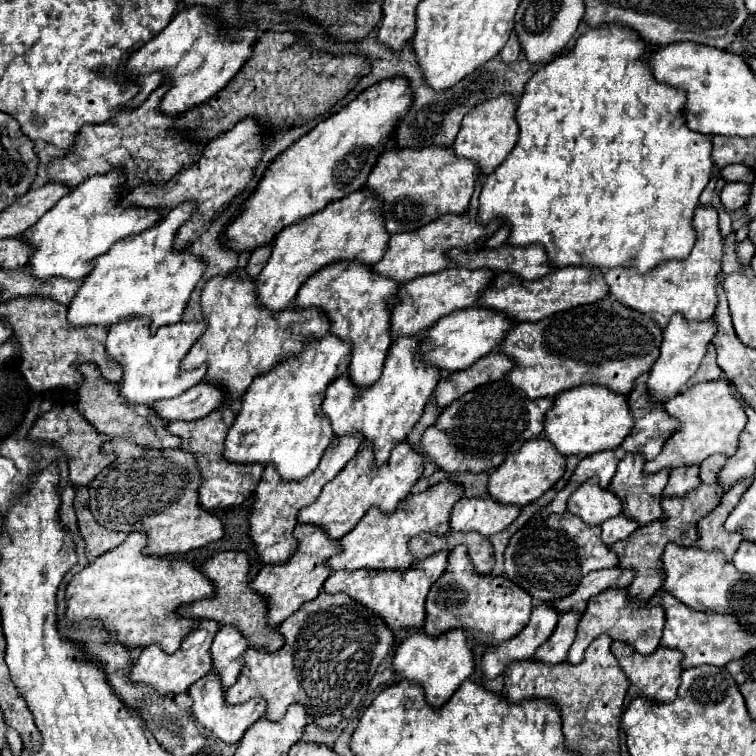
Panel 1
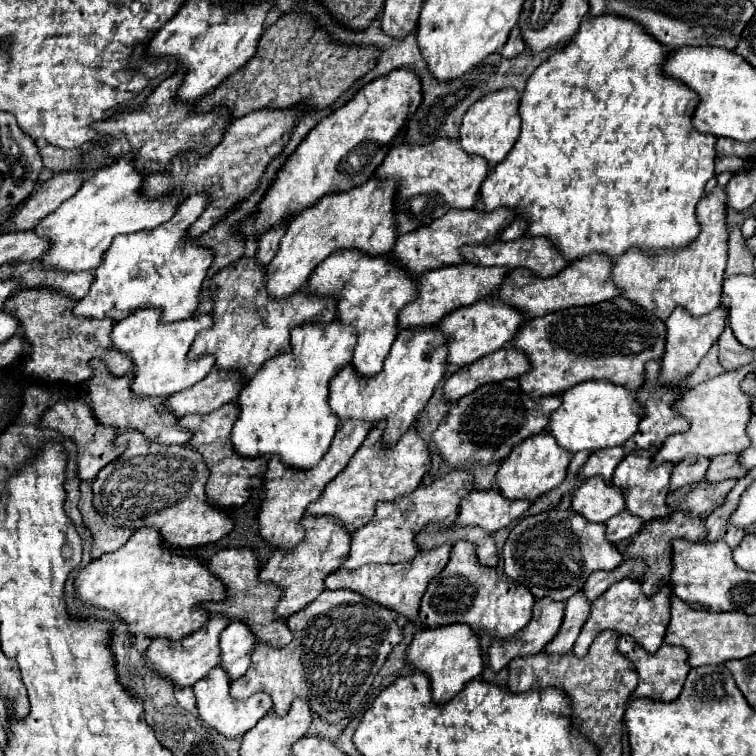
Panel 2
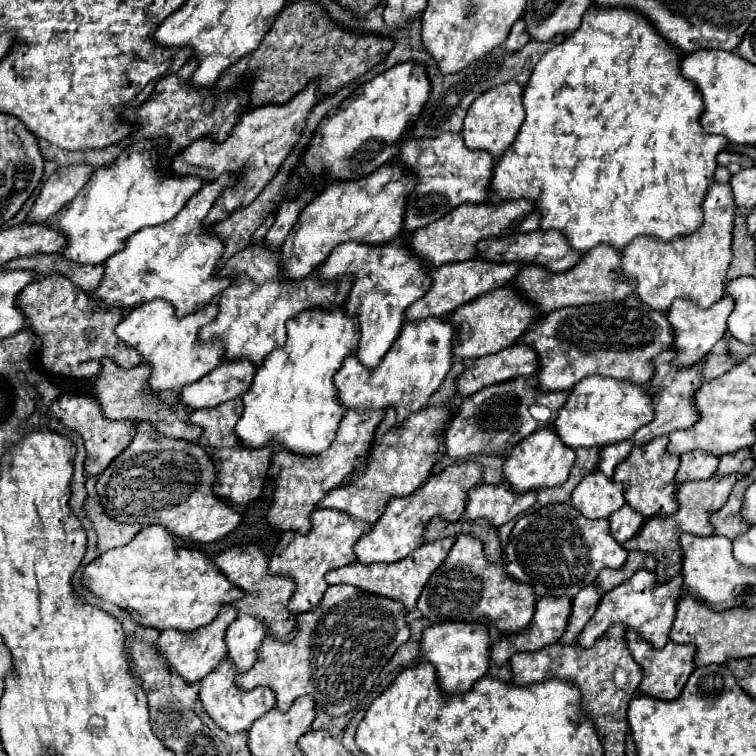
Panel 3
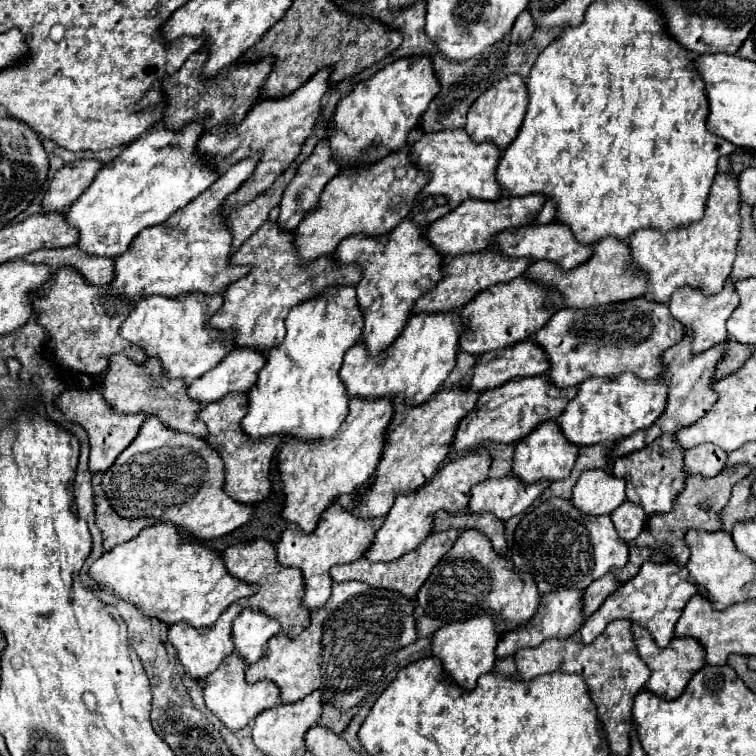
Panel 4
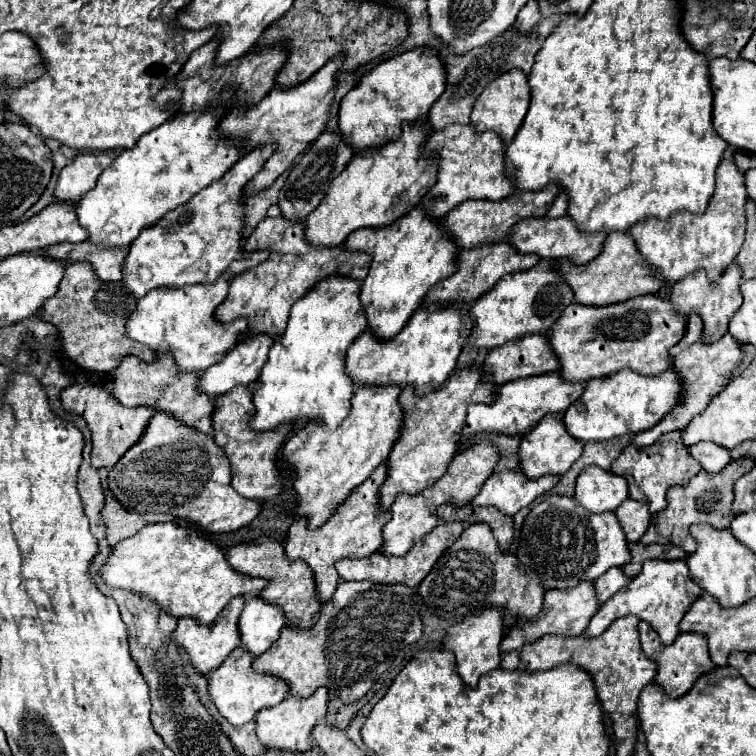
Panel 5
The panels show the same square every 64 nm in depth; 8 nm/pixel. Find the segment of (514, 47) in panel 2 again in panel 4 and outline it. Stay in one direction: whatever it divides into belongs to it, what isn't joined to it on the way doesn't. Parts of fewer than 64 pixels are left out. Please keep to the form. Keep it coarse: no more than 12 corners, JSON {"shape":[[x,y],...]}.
{"shape":[[528,10],[512,26],[510,40],[520,44],[534,32]]}

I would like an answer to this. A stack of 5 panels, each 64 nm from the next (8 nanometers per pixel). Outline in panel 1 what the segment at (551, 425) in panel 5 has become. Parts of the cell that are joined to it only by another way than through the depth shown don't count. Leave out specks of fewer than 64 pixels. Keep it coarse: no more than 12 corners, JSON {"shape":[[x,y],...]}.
{"shape":[[528,440],[490,474],[488,494],[522,508],[562,478],[564,458]]}

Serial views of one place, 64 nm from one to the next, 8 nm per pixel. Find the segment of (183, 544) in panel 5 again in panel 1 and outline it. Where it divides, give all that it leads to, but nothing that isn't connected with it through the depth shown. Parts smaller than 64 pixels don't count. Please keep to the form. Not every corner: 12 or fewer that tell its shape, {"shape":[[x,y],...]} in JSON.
{"shape":[[144,532],[66,586],[66,620],[100,624],[124,648],[180,648],[180,604],[212,582],[142,556]]}

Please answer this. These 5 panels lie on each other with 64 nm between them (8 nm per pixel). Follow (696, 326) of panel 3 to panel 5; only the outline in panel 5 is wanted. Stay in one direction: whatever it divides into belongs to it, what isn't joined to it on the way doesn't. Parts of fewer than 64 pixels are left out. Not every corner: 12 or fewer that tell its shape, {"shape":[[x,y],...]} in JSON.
{"shape":[[734,264],[720,284],[688,276],[672,288],[670,304],[704,322],[700,340],[716,342],[742,304]]}

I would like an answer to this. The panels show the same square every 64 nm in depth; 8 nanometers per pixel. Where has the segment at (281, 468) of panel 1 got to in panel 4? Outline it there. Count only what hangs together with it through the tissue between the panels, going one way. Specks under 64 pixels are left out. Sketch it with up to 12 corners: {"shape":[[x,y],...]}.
{"shape":[[354,288],[294,308],[240,422],[252,440],[328,442]]}

